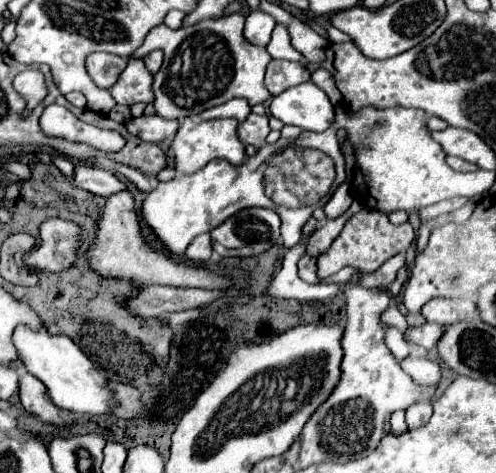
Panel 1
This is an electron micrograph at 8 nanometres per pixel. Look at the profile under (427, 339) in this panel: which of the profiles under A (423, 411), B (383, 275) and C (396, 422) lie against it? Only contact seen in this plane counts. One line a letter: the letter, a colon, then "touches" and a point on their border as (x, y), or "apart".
A: apart
B: apart
C: apart

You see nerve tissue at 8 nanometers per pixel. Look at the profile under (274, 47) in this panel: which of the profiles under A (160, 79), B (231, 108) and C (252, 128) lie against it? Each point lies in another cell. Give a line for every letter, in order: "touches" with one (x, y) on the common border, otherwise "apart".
A: touches (268, 52)
B: apart
C: apart

